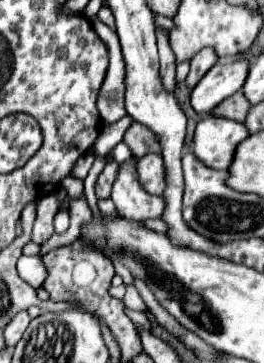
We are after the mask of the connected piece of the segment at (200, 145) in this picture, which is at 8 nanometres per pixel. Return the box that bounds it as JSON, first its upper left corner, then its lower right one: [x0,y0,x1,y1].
[194,114,248,170]

